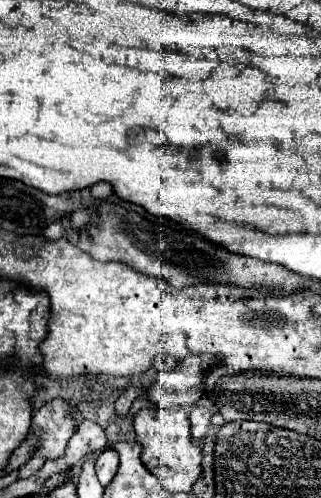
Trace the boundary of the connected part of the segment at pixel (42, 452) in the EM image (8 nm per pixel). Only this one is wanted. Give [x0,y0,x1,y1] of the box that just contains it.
[19,400,75,478]

